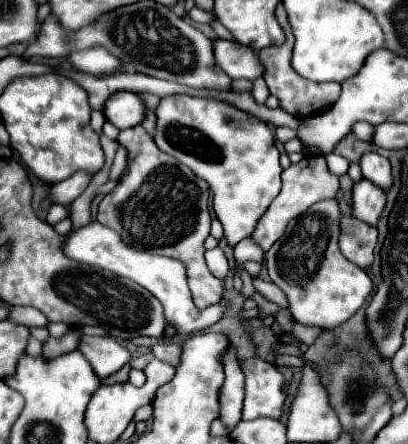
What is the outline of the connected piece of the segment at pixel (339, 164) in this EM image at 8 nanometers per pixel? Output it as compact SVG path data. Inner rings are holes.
M331 153L331 155L327 155L325 159L327 159L329 169L331 169L335 175L343 175L343 173L347 173L347 169L349 169L349 161L347 161L345 157L341 157L341 155L337 155L337 153Z

